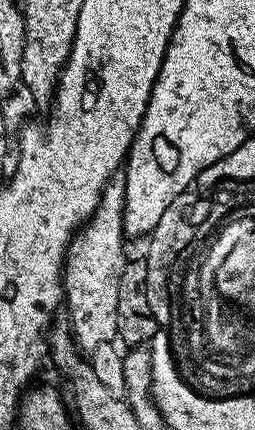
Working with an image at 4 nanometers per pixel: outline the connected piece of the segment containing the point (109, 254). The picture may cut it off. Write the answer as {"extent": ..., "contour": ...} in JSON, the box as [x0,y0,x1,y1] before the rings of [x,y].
{"extent":[63,169,127,354],"contour":[[[118,169],[105,184],[101,192],[99,206],[93,212],[84,228],[74,239],[73,246],[66,249],[66,261],[63,269],[63,290],[65,304],[71,316],[70,331],[80,351],[91,354],[95,347],[112,343],[118,337],[118,288],[122,271],[125,269],[127,257],[123,242],[124,212],[126,204],[126,174]]]}

